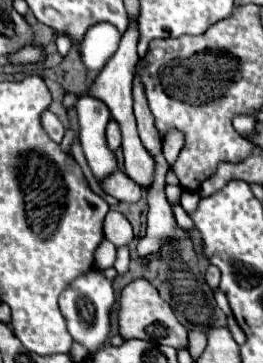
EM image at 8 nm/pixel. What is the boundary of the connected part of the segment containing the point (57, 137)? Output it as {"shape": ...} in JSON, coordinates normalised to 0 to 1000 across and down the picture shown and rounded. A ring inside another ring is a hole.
{"shape":[[[171,303],[171,309],[156,314],[156,342],[163,342],[171,364],[194,375],[194,386],[209,386],[209,391],[232,391],[240,369],[247,369],[247,353],[240,353],[240,342],[224,336],[224,325],[217,325],[202,309]]]}

